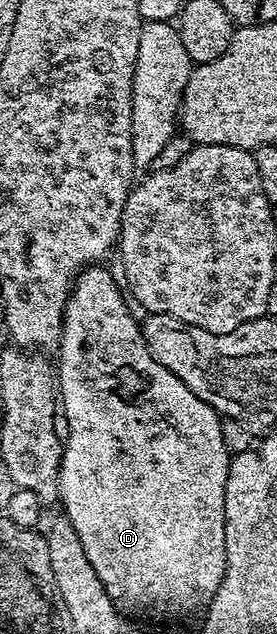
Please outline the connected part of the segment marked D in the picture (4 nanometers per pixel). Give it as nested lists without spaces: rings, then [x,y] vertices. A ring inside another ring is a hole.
[[[91,264],[78,275],[78,279],[74,282],[74,287],[70,289],[70,299],[66,305],[66,311],[62,317],[62,341],[59,343],[57,352],[58,360],[56,359],[57,373],[57,389],[60,391],[60,406],[68,416],[69,431],[68,438],[64,441],[65,450],[62,456],[62,466],[59,468],[59,490],[58,498],[60,502],[66,505],[64,510],[65,515],[70,519],[73,527],[77,530],[77,535],[81,538],[81,543],[84,544],[84,550],[90,559],[92,566],[96,568],[96,574],[100,576],[103,584],[106,585],[106,591],[111,600],[119,611],[126,610],[143,610],[146,614],[171,614],[174,618],[186,618],[189,614],[205,611],[212,599],[216,596],[216,592],[220,588],[220,584],[224,580],[224,572],[226,571],[226,541],[224,540],[224,488],[228,484],[228,468],[230,467],[231,455],[224,448],[224,435],[221,434],[222,418],[217,410],[213,410],[211,406],[204,400],[200,400],[200,396],[196,396],[196,392],[192,392],[192,388],[188,388],[188,384],[184,384],[184,380],[180,380],[168,368],[164,368],[164,364],[160,364],[152,356],[152,352],[148,348],[148,344],[142,335],[142,327],[139,319],[134,316],[127,302],[127,295],[124,293],[123,287],[118,286],[111,271],[102,264]]]

